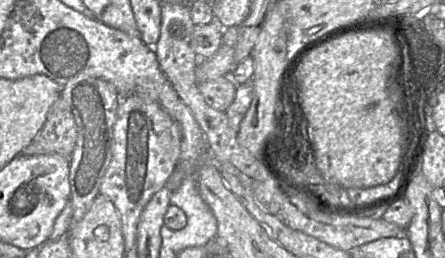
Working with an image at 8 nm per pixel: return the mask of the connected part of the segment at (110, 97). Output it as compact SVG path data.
M94 77L70 81L62 87L61 96L70 106L78 129L76 145L70 157L71 228L82 220L100 194L103 178L112 159L113 128L121 96L113 84Z

